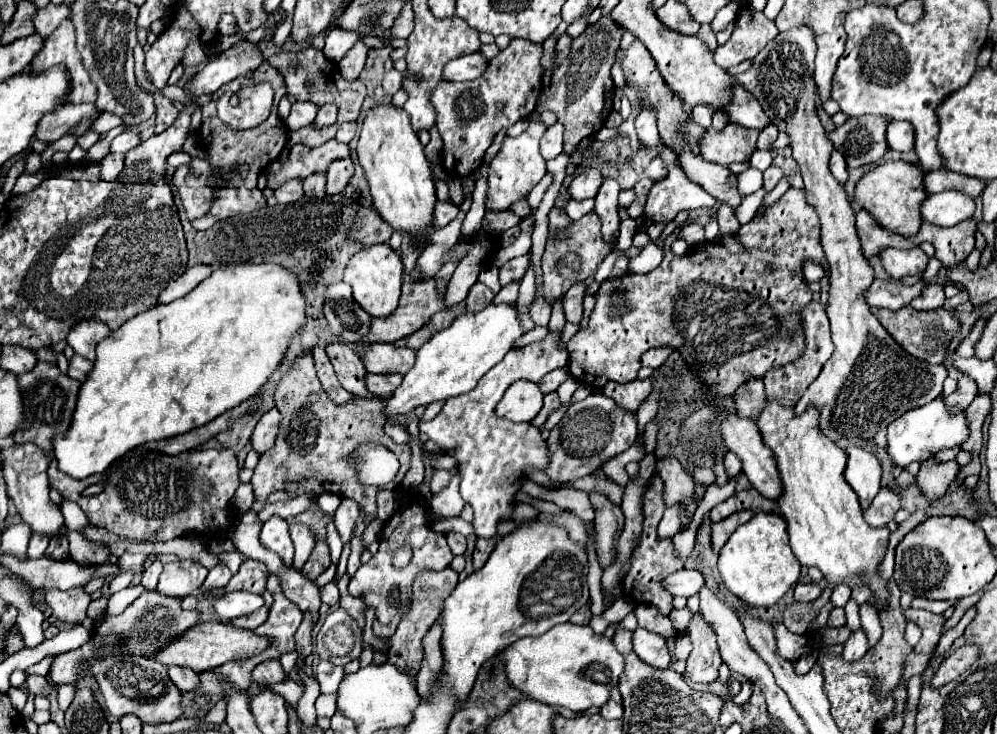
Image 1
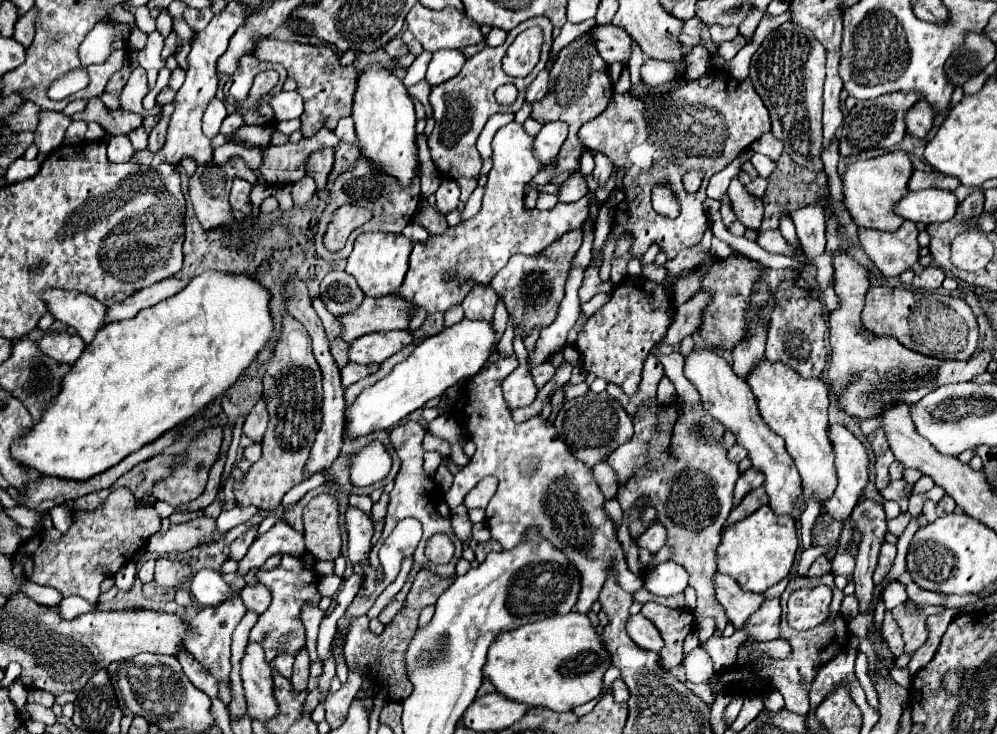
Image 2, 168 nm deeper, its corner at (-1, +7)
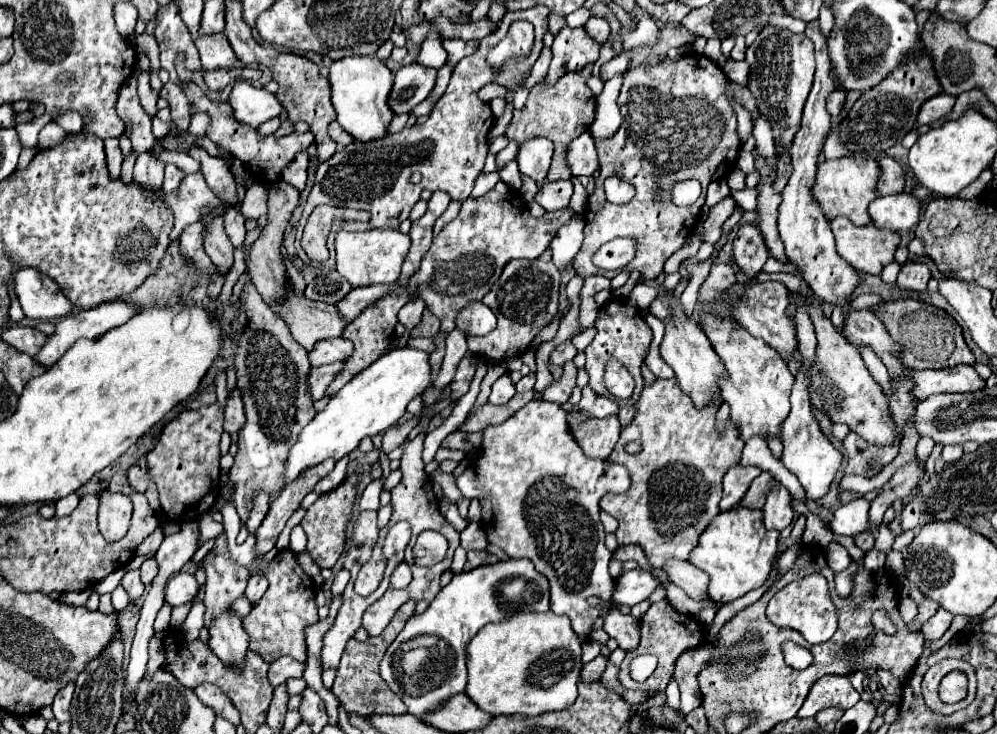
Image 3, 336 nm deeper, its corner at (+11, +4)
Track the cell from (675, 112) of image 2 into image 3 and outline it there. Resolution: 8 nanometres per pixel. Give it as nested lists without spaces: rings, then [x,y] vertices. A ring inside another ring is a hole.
[[[696,51],[678,61],[662,59],[650,67],[630,69],[624,75],[624,85],[618,95],[618,107],[624,115],[624,123],[612,139],[594,139],[600,159],[600,177],[596,179],[594,195],[588,199],[588,213],[584,215],[584,243],[574,259],[574,267],[580,277],[616,277],[618,271],[602,271],[594,267],[592,255],[604,243],[618,237],[632,237],[636,241],[636,257],[624,269],[638,269],[646,279],[658,277],[666,259],[676,253],[694,231],[706,199],[704,193],[690,207],[678,207],[672,203],[672,187],[678,181],[696,179],[700,181],[702,192],[706,192],[710,181],[722,179],[736,165],[742,141],[736,131],[736,111],[730,105],[730,99],[736,99],[752,113],[752,123],[756,121],[758,109],[748,87],[730,81],[712,59]],[[606,177],[620,177],[632,183],[636,189],[634,199],[624,205],[606,201]],[[654,185],[660,185],[664,191],[662,203],[652,201]]]

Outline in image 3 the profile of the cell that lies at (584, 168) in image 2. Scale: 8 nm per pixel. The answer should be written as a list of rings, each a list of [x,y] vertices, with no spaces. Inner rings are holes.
[[[572,177],[570,181],[574,183],[574,195],[570,199],[570,209],[580,215],[580,213],[586,211],[586,191],[584,191],[582,183],[578,181],[578,177]]]

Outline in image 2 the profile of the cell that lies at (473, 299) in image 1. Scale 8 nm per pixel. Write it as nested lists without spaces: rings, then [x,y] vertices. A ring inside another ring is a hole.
[[[476,286],[462,302],[464,316],[468,320],[486,320],[492,322],[494,310],[498,304],[498,294],[490,286]]]

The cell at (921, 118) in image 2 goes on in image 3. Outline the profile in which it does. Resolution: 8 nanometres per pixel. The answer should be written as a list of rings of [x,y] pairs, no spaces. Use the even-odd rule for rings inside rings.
[[[938,93],[934,97],[930,97],[928,101],[924,101],[924,105],[920,107],[918,111],[918,117],[916,117],[916,123],[918,125],[930,125],[938,119],[942,119],[944,115],[948,115],[954,107],[954,101],[956,97],[950,97],[946,93]]]

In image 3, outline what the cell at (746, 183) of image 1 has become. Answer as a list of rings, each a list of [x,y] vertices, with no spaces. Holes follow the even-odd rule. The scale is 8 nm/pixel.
[[[736,167],[736,169],[728,175],[726,183],[728,183],[728,187],[730,187],[732,191],[740,191],[740,189],[744,189],[744,187],[746,187],[746,177],[744,177],[744,171],[740,171],[740,169]]]

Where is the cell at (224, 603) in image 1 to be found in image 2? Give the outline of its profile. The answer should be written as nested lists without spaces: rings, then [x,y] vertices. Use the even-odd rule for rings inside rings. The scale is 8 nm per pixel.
[[[202,568],[192,574],[190,580],[190,594],[202,606],[216,606],[232,596],[232,588],[222,580],[220,572]]]

